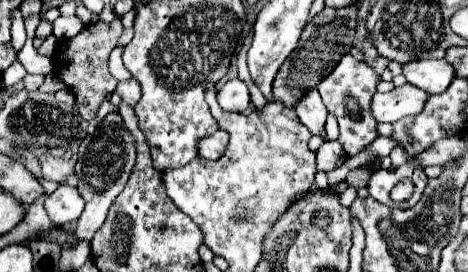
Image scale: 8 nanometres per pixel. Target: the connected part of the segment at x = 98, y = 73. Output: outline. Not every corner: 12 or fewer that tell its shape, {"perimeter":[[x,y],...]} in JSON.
{"perimeter":[[97,21],[55,51],[79,115],[97,117],[117,87],[109,55],[123,25]]}

